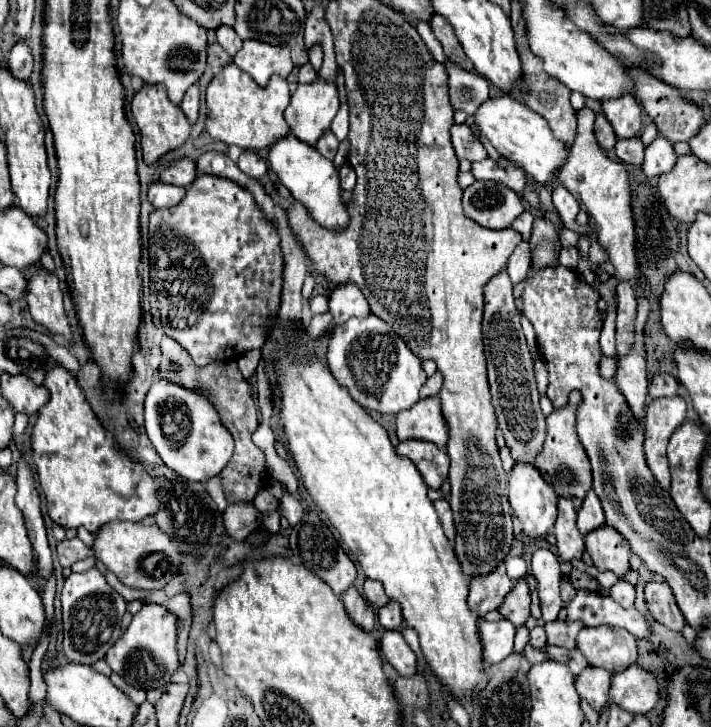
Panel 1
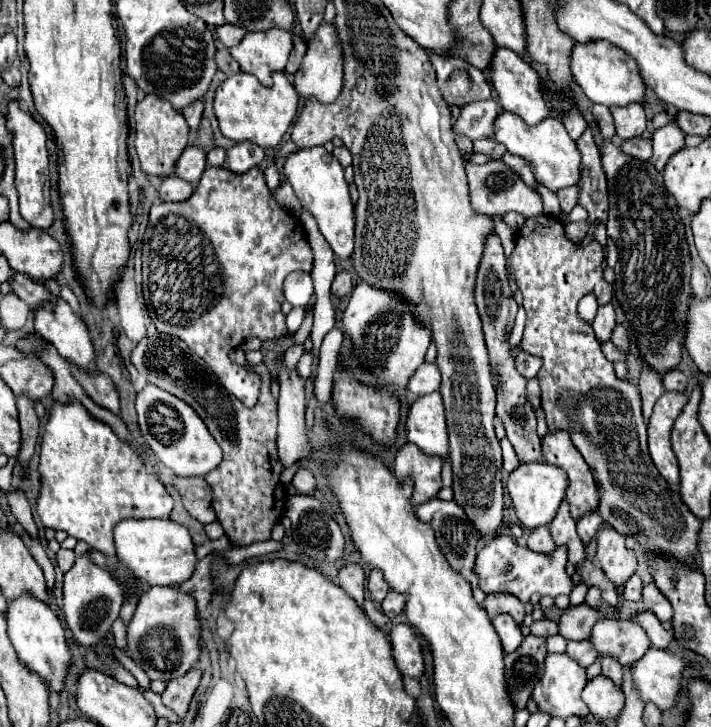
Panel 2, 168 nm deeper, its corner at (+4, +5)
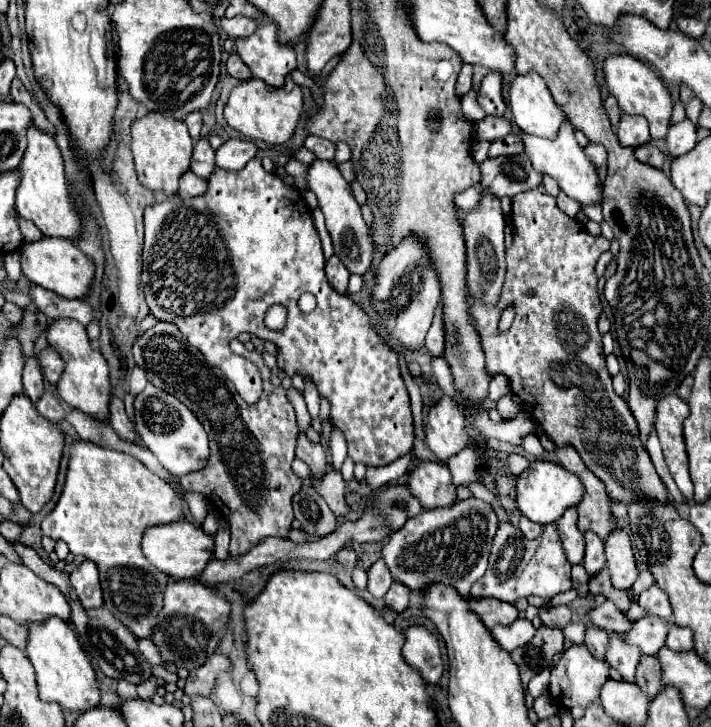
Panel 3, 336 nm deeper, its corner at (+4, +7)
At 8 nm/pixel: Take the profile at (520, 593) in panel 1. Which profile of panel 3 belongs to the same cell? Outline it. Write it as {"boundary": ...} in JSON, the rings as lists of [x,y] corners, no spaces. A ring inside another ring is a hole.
{"boundary":[[[482,597],[482,599],[470,599],[470,607],[478,617],[484,621],[484,625],[490,629],[496,623],[512,623],[518,619],[518,609],[510,603],[498,601],[494,597]]]}

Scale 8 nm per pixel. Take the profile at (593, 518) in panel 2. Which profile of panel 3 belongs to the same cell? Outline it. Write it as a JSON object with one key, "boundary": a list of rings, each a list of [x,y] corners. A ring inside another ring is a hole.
{"boundary":[[[586,531],[584,533],[584,539],[586,539],[586,557],[584,557],[584,567],[588,571],[588,575],[596,575],[596,571],[600,571],[606,563],[604,559],[604,541],[594,535],[592,531]]]}

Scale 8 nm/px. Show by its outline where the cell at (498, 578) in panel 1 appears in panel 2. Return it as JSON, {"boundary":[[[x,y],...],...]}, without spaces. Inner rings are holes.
{"boundary":[[[496,535],[478,551],[476,575],[484,593],[508,593],[516,596],[521,602],[528,603],[532,595],[570,595],[574,583],[572,577],[566,573],[566,563],[568,549],[564,547],[558,547],[550,555],[540,555],[516,545],[516,539],[512,535]]]}

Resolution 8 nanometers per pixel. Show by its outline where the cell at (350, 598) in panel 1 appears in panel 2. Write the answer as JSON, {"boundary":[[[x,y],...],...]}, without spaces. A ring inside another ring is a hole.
{"boundary":[[[348,563],[340,569],[338,573],[338,585],[358,603],[362,605],[364,601],[364,581],[366,581],[366,571],[358,563]]]}

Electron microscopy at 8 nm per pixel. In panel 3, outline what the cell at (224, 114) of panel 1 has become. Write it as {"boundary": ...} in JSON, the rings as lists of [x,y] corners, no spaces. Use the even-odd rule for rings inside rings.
{"boundary":[[[250,77],[246,81],[240,81],[230,91],[228,103],[224,107],[224,117],[232,129],[236,129],[238,133],[242,133],[250,139],[258,139],[268,145],[282,145],[292,137],[296,123],[302,117],[302,111],[304,111],[302,87],[296,85],[290,77],[286,79],[284,87],[280,87],[280,89],[266,85],[264,81],[260,81],[256,77]]]}

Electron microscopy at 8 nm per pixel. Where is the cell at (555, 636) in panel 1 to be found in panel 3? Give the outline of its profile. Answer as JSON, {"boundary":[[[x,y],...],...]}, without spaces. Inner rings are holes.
{"boundary":[[[606,601],[604,605],[586,613],[586,625],[594,625],[598,629],[604,629],[606,633],[614,631],[622,635],[624,631],[628,631],[630,621],[626,619],[626,615],[620,609],[616,609],[610,601]]]}

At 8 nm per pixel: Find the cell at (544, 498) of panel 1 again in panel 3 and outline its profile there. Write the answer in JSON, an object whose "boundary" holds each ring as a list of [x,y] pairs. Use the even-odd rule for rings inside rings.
{"boundary":[[[532,461],[530,467],[516,477],[518,509],[524,517],[540,525],[550,525],[556,519],[560,519],[560,515],[568,507],[576,505],[582,499],[582,493],[584,493],[584,487],[580,479],[574,473],[566,471],[562,465],[552,463],[552,461]]]}

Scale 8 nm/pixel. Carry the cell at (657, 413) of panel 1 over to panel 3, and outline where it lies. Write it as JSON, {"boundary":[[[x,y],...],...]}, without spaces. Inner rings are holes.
{"boundary":[[[666,395],[656,405],[656,431],[664,451],[666,465],[680,493],[692,499],[692,481],[688,475],[688,457],[682,437],[682,421],[688,417],[688,403],[678,395]]]}

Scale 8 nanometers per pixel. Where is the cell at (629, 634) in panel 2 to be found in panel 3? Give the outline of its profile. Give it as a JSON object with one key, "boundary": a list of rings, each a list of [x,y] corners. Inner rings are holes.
{"boundary":[[[646,615],[642,619],[632,621],[630,631],[622,635],[628,645],[636,645],[642,655],[656,655],[656,651],[664,645],[666,621],[656,615]]]}

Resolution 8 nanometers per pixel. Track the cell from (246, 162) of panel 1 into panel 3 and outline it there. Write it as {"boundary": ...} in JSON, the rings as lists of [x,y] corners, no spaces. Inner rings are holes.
{"boundary":[[[228,139],[216,151],[216,165],[222,169],[238,171],[242,169],[252,157],[256,157],[258,147],[254,141],[248,139]]]}

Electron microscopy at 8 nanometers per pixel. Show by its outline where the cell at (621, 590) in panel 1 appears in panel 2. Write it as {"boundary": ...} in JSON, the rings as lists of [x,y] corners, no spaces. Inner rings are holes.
{"boundary":[[[632,575],[622,591],[622,597],[628,601],[642,601],[642,579],[638,575]]]}

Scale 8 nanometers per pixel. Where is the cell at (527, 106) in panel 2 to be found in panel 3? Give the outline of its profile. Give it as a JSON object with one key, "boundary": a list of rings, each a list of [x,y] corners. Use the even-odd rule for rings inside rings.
{"boundary":[[[532,71],[532,73],[528,73],[528,75],[516,75],[516,77],[512,79],[512,83],[510,83],[508,99],[510,99],[510,111],[512,111],[514,123],[516,123],[522,131],[526,131],[526,133],[530,133],[530,135],[546,137],[546,139],[556,137],[556,131],[560,129],[560,123],[566,121],[566,119],[564,119],[564,113],[556,107],[556,103],[554,103],[554,99],[552,99],[552,95],[550,95],[544,79],[542,79],[536,71]]]}

